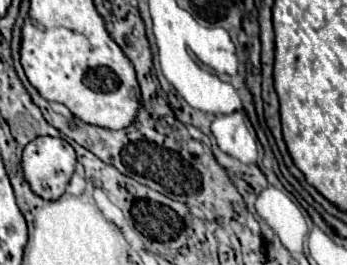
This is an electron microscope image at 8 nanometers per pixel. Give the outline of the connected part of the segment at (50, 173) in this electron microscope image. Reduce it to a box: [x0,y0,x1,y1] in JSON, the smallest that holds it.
[23,137,75,199]

